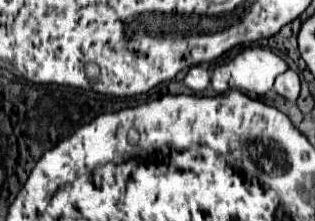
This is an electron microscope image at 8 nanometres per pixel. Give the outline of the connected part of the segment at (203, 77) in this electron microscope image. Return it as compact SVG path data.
M193 66L187 76L183 78L185 86L195 90L195 92L203 92L209 86L209 72L205 66Z

